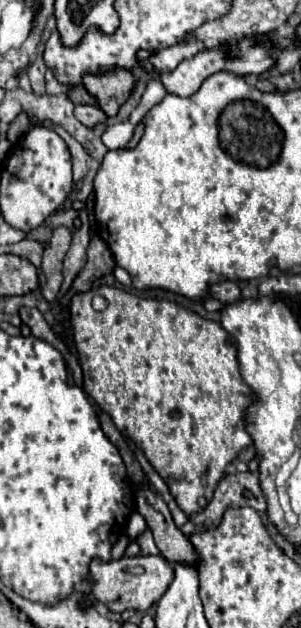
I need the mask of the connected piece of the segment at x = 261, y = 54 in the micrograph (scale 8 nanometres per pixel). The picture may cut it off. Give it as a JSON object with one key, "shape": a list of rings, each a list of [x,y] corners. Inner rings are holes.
{"shape":[[[243,38],[235,44],[227,44],[219,50],[201,50],[199,54],[195,54],[193,58],[189,60],[183,60],[173,72],[169,74],[163,74],[161,76],[161,82],[165,86],[165,90],[169,94],[177,94],[177,96],[191,96],[199,90],[201,82],[205,78],[209,78],[211,74],[219,72],[219,70],[229,70],[229,72],[235,72],[235,74],[241,74],[241,76],[247,76],[247,74],[261,74],[265,70],[269,70],[271,66],[275,64],[273,60],[273,48],[269,42],[265,44],[255,44],[251,38]]]}

